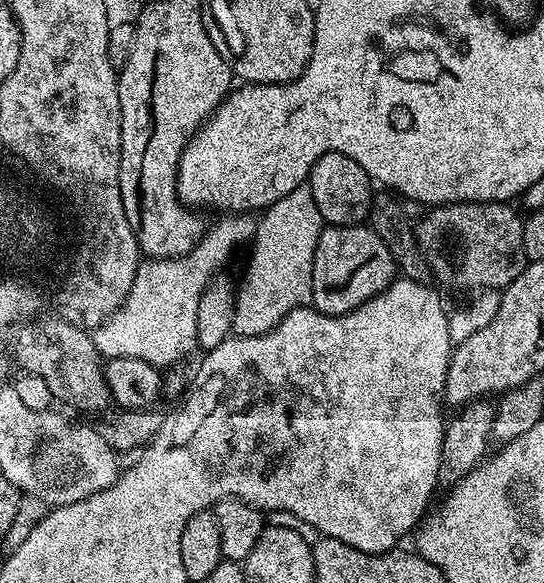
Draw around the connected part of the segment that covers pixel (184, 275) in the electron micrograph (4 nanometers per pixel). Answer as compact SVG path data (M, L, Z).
M229 212L217 223L210 225L193 253L183 258L151 258L142 261L135 272L135 278L123 304L106 322L92 331L91 337L95 348L106 359L135 356L139 360L147 360L162 367L180 360L197 346L197 317L199 316L199 296L208 288L211 279L225 266L225 261L233 254L233 245L241 246L250 241L257 232L254 215L249 212Z

